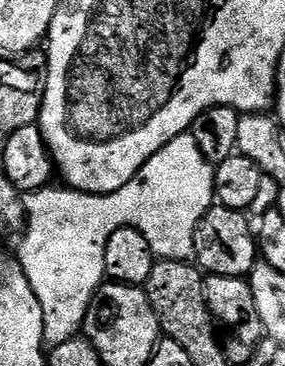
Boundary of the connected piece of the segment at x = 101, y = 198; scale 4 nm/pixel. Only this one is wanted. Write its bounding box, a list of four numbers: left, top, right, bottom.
[18,131,216,350]

